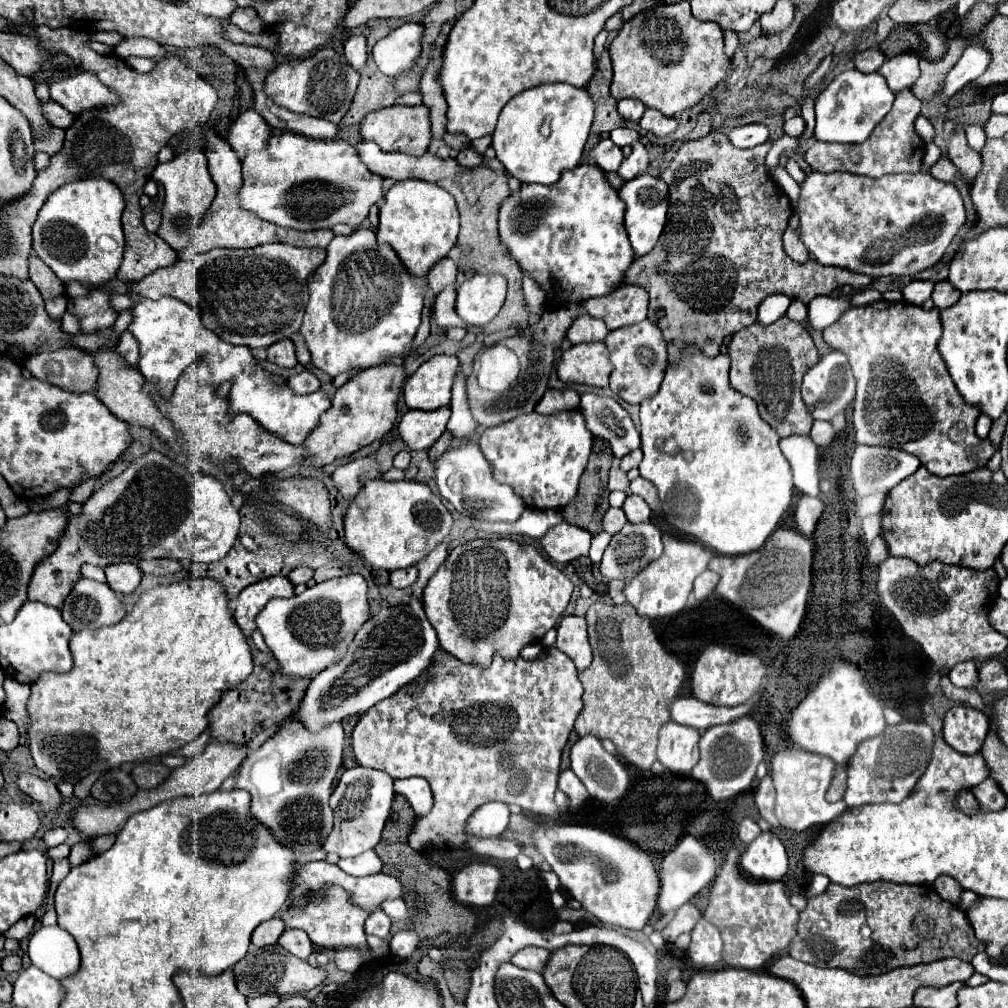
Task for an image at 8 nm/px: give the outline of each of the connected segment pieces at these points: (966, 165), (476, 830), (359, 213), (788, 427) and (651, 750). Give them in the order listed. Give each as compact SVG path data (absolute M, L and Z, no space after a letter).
M956 128L956 132L952 134L952 138L948 142L948 158L968 176L968 184L972 184L978 170L982 168L982 158L978 152L974 152L968 146L966 134L962 128Z
M488 802L474 812L468 830L474 836L496 838L506 830L508 818L510 818L510 810L504 802Z
M292 132L270 136L264 152L248 152L248 156L244 156L242 160L242 178L244 184L238 192L240 206L266 222L294 230L332 228L340 222L358 228L358 224L366 220L370 206L378 204L384 198L382 178L360 164L354 146L346 144L344 140L314 140Z
M782 316L780 320L776 320L774 324L768 324L768 326L754 322L752 326L744 328L744 330L740 330L732 336L732 342L728 344L728 356L732 360L732 364L730 364L730 384L732 384L732 388L742 392L744 396L750 396L750 398L756 400L760 416L776 430L776 434L780 438L786 438L786 436L792 436L792 434L810 434L814 418L806 410L806 404L800 396L800 384L802 384L804 372L812 364L816 364L818 350L814 346L810 332L800 322L794 322L788 316Z
M594 602L586 612L586 622L594 660L586 670L578 674L584 686L584 710L576 718L574 730L580 736L594 734L598 738L612 740L616 744L618 756L622 756L626 762L634 764L640 770L650 770L650 766L656 762L658 730L670 720L670 704L678 698L678 692L686 678L684 664L676 656L666 652L666 648L654 634L650 620L638 616L630 604L612 606L604 602Z

